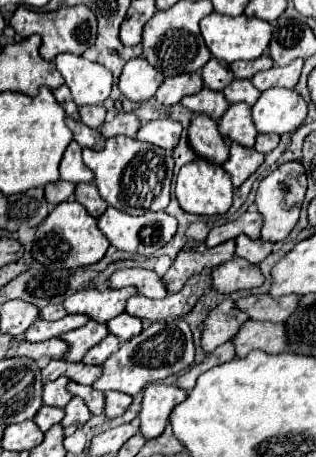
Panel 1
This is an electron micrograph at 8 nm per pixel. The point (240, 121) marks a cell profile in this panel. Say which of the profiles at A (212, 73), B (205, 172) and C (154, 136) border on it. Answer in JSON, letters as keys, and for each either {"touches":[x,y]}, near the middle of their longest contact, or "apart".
{"A":"apart","B":"apart","C":"apart"}

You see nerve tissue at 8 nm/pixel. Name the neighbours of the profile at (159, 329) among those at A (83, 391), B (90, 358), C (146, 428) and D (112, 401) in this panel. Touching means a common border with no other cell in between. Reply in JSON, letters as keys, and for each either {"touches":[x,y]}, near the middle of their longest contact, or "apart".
{"A":{"touches":[96,389]},"B":{"touches":[111,354]},"C":{"touches":[150,383]},"D":{"touches":[120,392]}}

